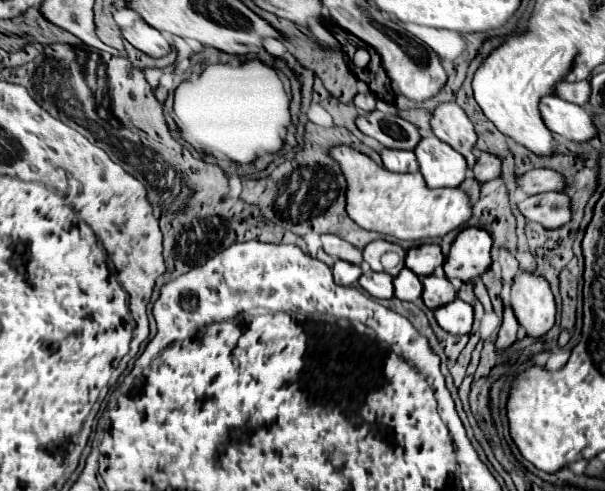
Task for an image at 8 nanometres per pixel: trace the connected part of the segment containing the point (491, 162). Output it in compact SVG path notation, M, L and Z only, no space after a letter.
M480 151L480 157L474 165L474 177L480 183L486 183L486 181L492 181L492 179L500 177L500 171L502 171L502 159L494 153Z

